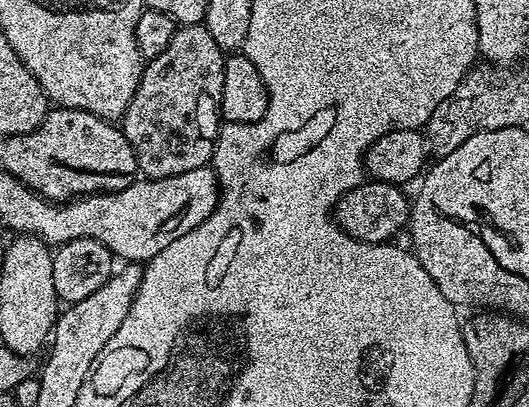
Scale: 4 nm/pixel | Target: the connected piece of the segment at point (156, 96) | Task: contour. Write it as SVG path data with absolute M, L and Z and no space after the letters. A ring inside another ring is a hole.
M204 23L183 24L171 38L167 50L159 58L148 61L141 69L141 81L127 106L119 127L125 133L131 150L135 150L137 170L150 180L171 178L175 174L187 174L187 170L199 170L212 161L213 147L217 144L217 132L223 123L221 95L223 94L223 70L226 53L215 46L215 38L205 29Z

